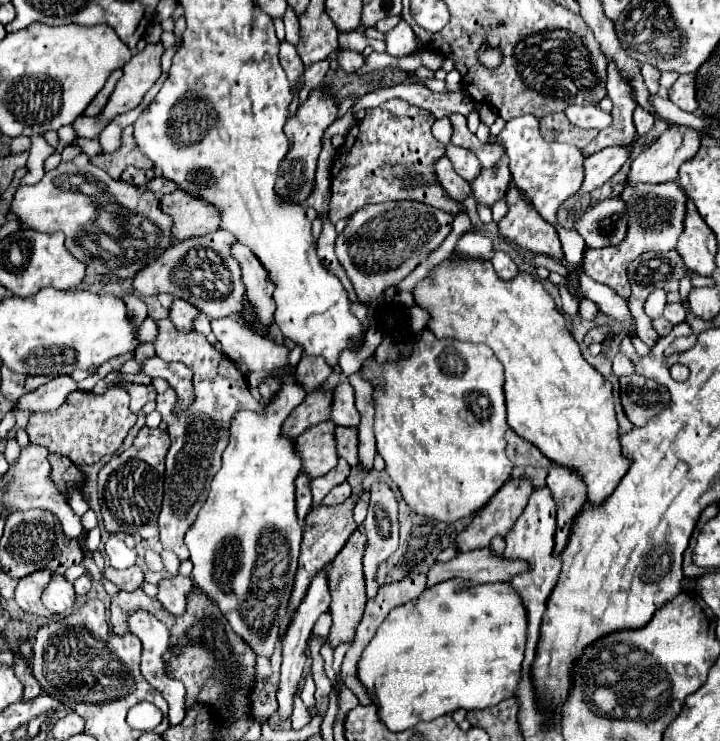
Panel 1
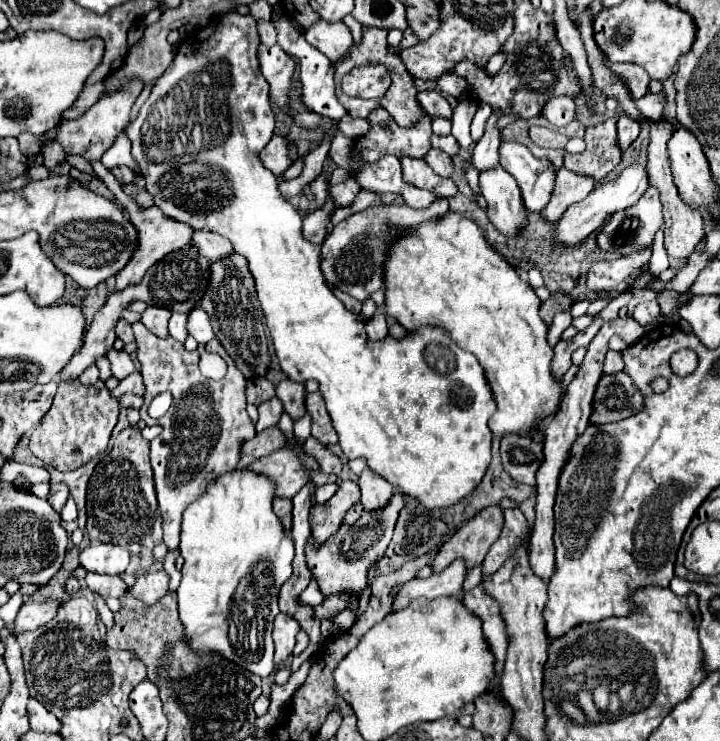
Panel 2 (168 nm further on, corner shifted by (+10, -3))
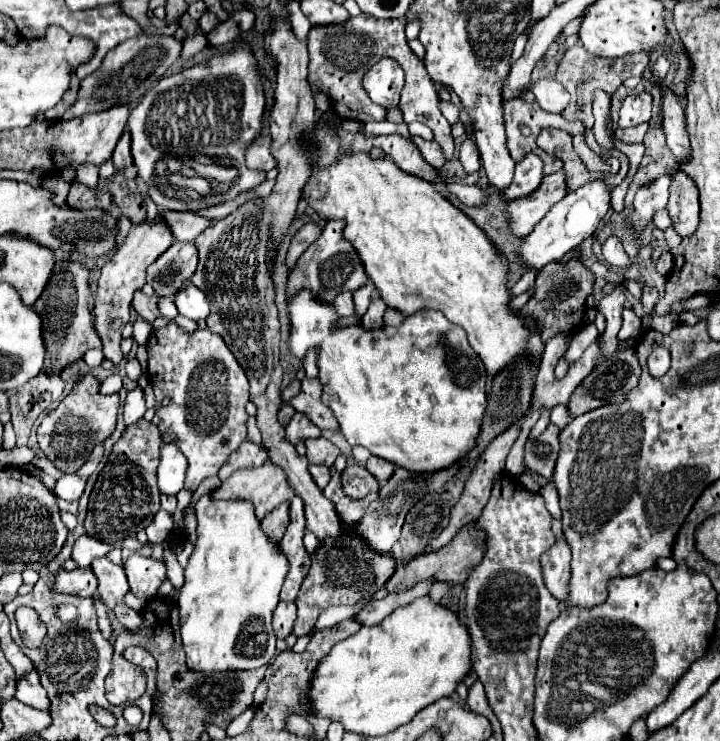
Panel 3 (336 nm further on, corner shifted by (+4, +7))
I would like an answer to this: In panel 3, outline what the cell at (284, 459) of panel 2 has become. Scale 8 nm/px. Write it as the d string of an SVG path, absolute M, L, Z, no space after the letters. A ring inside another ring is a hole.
M272 461L254 469L238 469L222 483L220 489L212 491L212 497L216 499L248 497L250 501L256 501L256 515L260 519L264 513L272 511L274 505L290 501L294 495L296 493L288 485L286 473L278 465L272 465Z

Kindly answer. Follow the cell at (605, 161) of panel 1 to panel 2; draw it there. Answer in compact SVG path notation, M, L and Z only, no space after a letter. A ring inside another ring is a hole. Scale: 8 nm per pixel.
M560 169L556 173L556 185L554 185L554 195L550 203L542 209L542 219L546 221L558 221L560 215L566 211L568 205L578 203L586 199L586 195L594 189L594 179L592 177L582 177L576 175L574 171Z

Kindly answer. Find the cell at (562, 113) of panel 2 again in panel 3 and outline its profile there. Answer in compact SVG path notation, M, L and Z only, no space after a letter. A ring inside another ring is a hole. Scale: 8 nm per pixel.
M542 79L530 89L536 95L536 101L542 109L550 113L562 113L570 103L570 93L556 79Z

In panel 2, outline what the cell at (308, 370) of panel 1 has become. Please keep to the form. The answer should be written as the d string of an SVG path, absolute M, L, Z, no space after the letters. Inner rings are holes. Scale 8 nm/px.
M282 379L276 385L276 397L284 403L284 411L292 417L292 421L298 421L304 417L304 383L294 383L290 379Z

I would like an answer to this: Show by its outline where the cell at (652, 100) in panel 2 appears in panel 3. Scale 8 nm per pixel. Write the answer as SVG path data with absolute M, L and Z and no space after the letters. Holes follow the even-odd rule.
M636 91L624 99L618 125L634 127L644 121L650 121L650 117L652 117L652 95L646 91Z

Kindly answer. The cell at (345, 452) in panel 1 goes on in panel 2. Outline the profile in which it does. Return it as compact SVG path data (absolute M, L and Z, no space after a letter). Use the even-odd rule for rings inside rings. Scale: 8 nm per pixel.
M314 437L306 439L304 453L310 455L310 457L314 457L318 461L318 465L320 465L320 471L326 473L326 475L330 475L330 473L338 475L342 471L342 461L332 451L328 451L322 443L318 443Z

